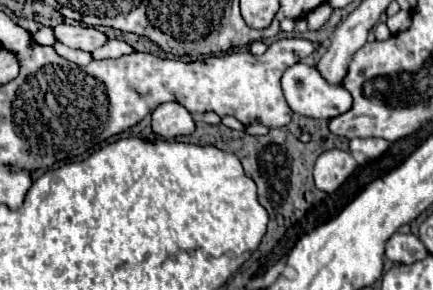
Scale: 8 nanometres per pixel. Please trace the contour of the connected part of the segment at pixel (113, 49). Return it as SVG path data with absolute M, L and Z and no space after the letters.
M112 39L112 41L108 41L106 45L102 45L102 49L92 51L92 57L94 57L96 61L100 61L100 59L116 59L116 57L128 55L128 53L132 53L132 51L134 51L134 49L132 49L126 41Z

